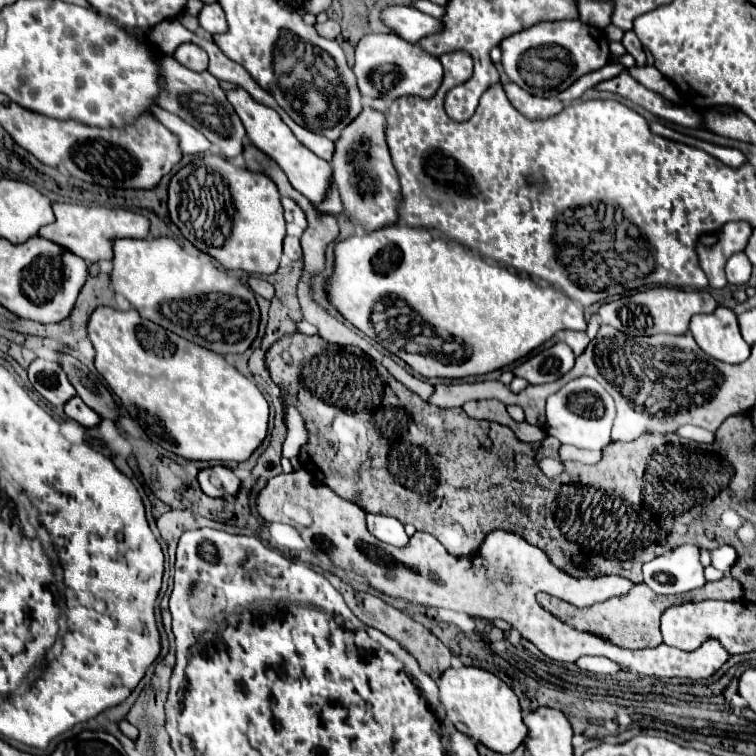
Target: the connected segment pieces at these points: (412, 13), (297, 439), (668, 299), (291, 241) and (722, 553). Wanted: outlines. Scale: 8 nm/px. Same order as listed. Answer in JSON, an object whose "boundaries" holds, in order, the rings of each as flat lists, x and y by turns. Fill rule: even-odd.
{"boundaries":[[[388,7,382,11,382,21,410,43,418,43,426,35,442,33,444,23,414,7]],[[284,405,286,411,286,425,288,425,288,435,282,445,282,455,284,457,296,457,300,447,306,443,306,429,300,419,300,413,294,407]],[[652,287,646,291,638,291,634,295,610,301,600,305,600,319,614,329,628,335,656,335,656,333,686,333,690,317,696,313,708,313,716,307,714,297,708,291,684,291,678,287],[652,317,652,327,650,327]],[[288,235,288,237,284,239,284,253,286,253,286,255,292,259,292,261,302,259,302,247,300,247,300,239,298,239,298,237]],[[724,545,720,549,714,549,710,557,712,557,712,567,716,567,722,573,728,573,736,561,736,551,730,545]]]}

